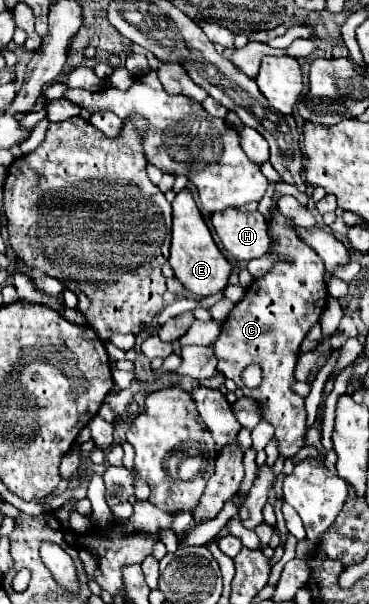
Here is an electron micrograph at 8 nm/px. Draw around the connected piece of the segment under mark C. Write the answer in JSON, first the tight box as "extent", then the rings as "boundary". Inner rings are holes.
{"extent":[210,219,326,457],"boundary":[[[274,219],[270,223],[270,235],[276,241],[272,251],[288,255],[294,263],[276,263],[264,277],[252,281],[244,299],[234,305],[228,319],[222,323],[218,339],[210,345],[218,365],[216,369],[236,383],[245,397],[258,403],[260,415],[274,427],[274,439],[282,457],[294,457],[306,437],[306,409],[304,399],[290,389],[294,381],[294,365],[300,353],[300,341],[308,329],[320,319],[326,307],[326,283],[324,263],[314,249],[310,249],[290,227],[290,221]],[[250,363],[258,363],[262,369],[262,383],[250,389],[242,383],[240,373]]]}

